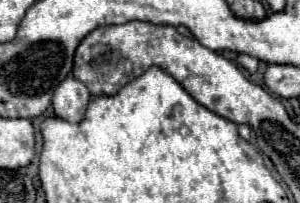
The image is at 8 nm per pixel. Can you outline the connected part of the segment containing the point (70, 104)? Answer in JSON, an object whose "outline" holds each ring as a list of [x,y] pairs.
{"outline":[[[69,76],[57,86],[57,92],[53,94],[55,116],[67,122],[81,122],[89,100],[91,100],[91,94],[87,86],[75,80],[73,76]]]}

